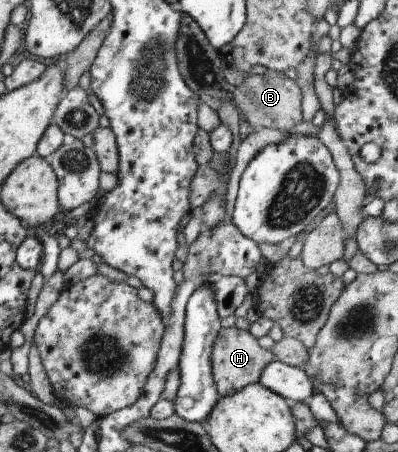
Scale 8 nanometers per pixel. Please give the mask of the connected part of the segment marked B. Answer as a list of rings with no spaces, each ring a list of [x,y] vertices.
[[[266,70],[262,75],[249,75],[233,89],[232,100],[237,112],[243,114],[254,128],[272,128],[276,130],[290,130],[302,118],[302,92],[295,81],[286,77],[283,72]]]

